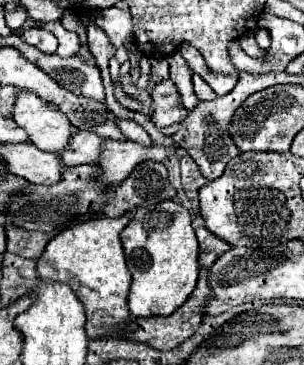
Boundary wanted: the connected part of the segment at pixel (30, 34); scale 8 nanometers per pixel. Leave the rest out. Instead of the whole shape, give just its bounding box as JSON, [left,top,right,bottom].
[20,27,58,53]

